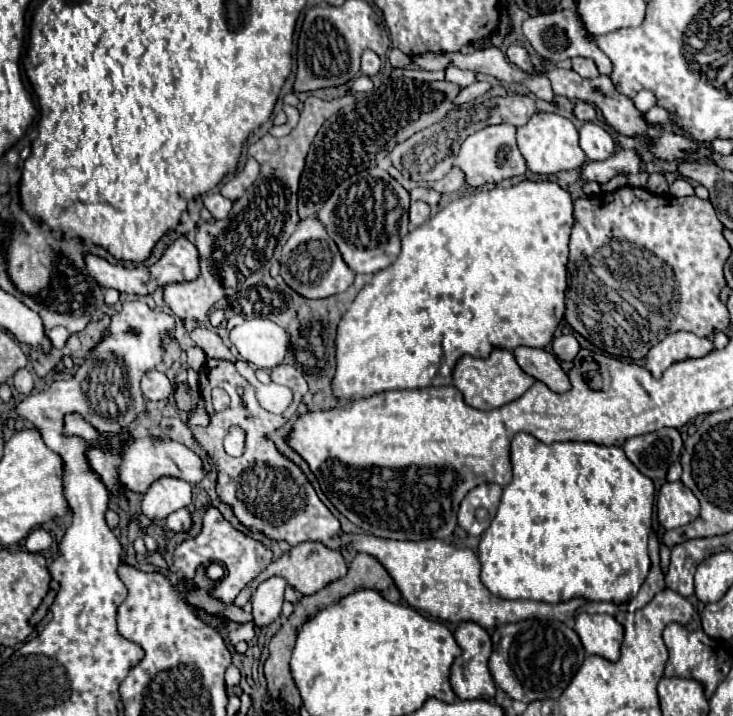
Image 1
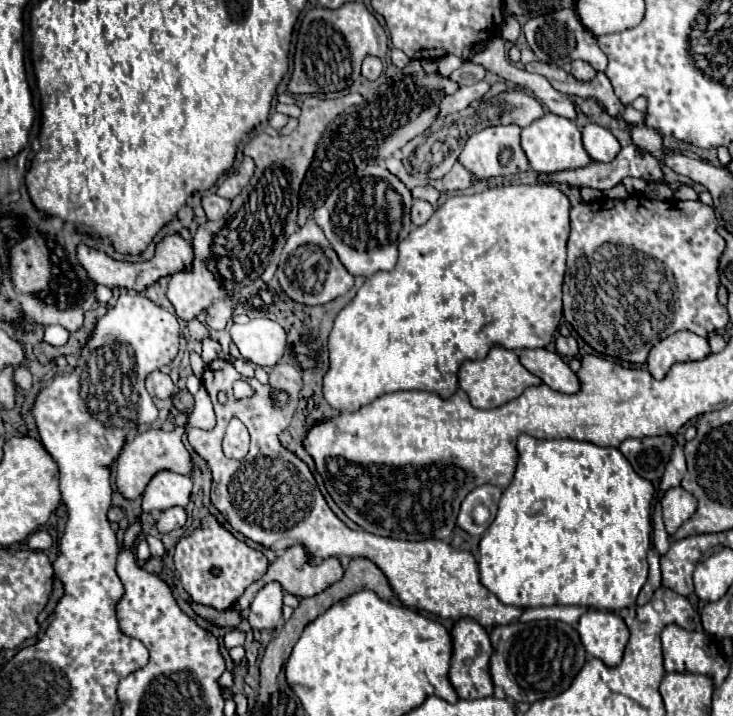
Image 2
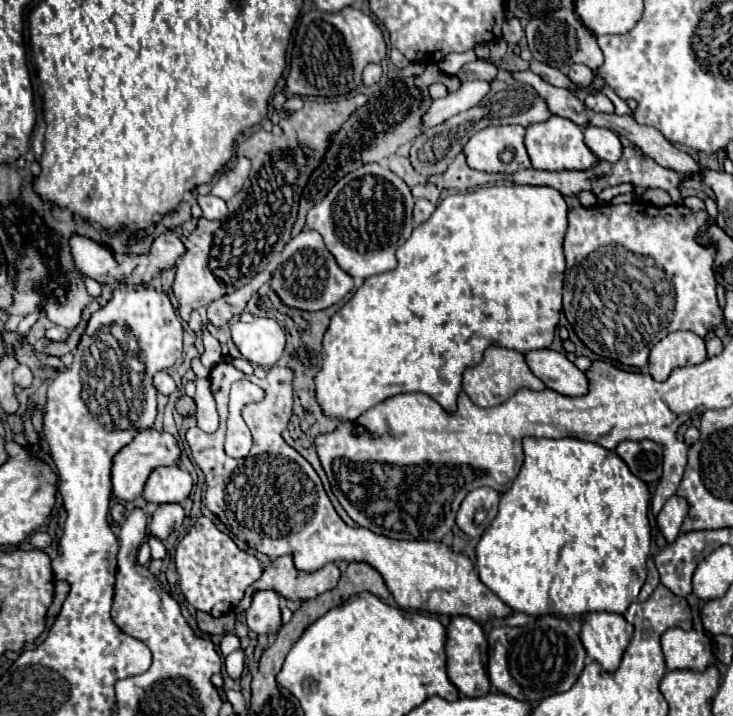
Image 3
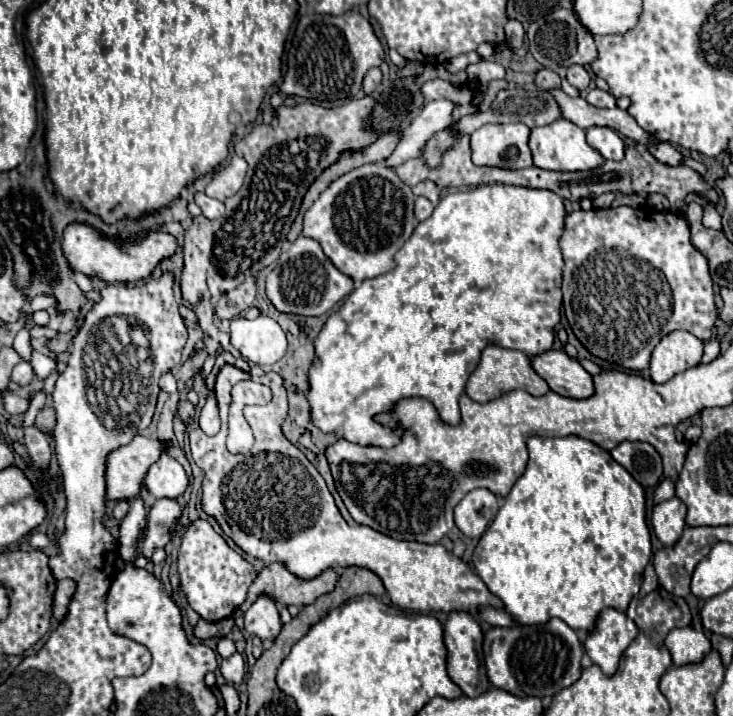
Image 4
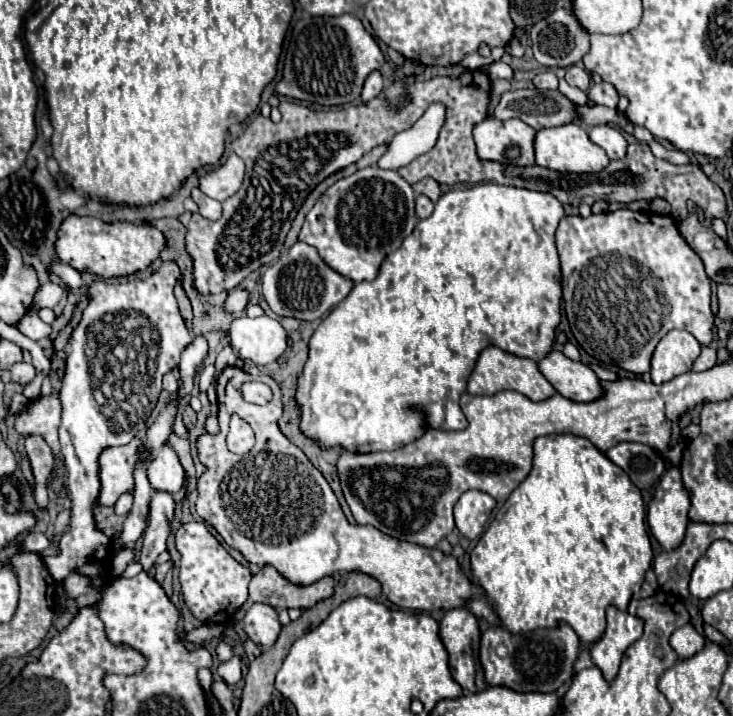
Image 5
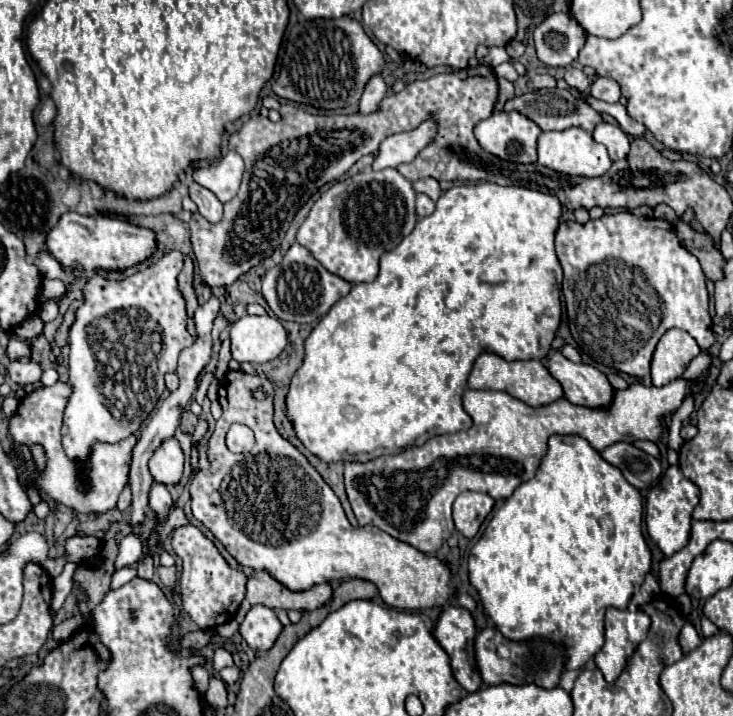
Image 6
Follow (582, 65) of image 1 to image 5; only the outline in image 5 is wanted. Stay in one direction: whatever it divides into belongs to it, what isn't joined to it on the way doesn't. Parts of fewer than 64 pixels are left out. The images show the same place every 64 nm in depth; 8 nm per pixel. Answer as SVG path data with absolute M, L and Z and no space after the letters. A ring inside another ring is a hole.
M582 66L566 68L566 82L570 86L578 86L580 90L588 90L590 88L590 76Z

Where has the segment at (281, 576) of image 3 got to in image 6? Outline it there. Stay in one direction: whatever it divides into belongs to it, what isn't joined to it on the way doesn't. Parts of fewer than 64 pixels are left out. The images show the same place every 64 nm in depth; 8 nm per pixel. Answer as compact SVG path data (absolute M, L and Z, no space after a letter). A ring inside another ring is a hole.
M256 572L252 578L248 578L246 584L246 596L238 608L236 620L242 622L246 612L256 606L268 606L272 610L282 608L282 610L300 610L308 612L318 606L324 606L332 596L332 588L328 582L318 584L306 592L290 592L282 584L278 584L270 574L266 572Z

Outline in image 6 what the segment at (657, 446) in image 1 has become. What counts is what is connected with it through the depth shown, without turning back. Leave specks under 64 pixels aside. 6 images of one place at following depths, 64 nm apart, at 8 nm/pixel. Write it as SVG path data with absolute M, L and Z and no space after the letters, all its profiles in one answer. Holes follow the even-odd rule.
M616 442L616 444L608 446L608 448L604 448L600 452L600 456L606 462L610 462L612 466L620 468L624 478L632 486L636 486L638 490L650 488L652 482L656 482L660 478L660 474L662 474L660 462L654 456L634 448L628 442Z

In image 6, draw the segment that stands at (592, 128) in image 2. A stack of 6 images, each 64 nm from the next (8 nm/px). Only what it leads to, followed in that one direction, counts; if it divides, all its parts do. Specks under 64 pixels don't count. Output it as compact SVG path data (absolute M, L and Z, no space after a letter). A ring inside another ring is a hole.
M602 122L602 124L596 126L596 130L592 132L592 136L594 136L596 142L600 142L600 144L606 146L608 156L610 156L612 160L624 158L624 156L628 154L628 150L630 150L630 140L628 140L628 136L626 136L626 134L622 132L622 128L616 126L616 124Z

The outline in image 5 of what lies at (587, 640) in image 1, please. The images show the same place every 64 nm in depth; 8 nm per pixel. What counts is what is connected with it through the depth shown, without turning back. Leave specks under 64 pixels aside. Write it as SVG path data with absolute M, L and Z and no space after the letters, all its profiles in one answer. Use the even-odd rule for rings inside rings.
M614 606L606 610L606 632L590 648L590 656L606 680L616 678L626 648L642 636L643 627L643 621L627 611L618 610Z

